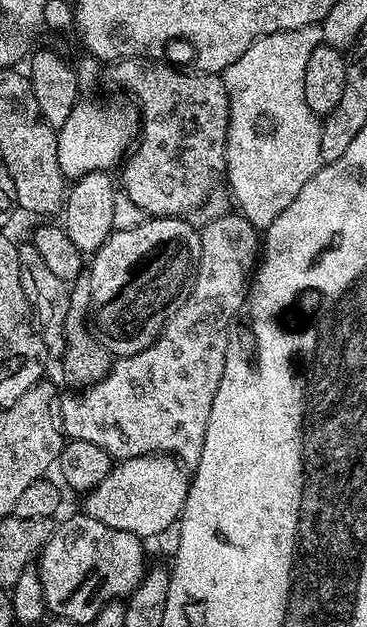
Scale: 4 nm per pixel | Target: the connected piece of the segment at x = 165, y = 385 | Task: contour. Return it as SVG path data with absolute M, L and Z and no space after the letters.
M223 214L207 219L207 224L204 226L201 225L202 253L200 254L198 277L192 286L192 290L188 294L188 298L170 315L170 321L162 327L162 332L159 336L144 350L140 350L131 356L115 359L110 365L110 373L100 382L96 382L92 385L91 388L84 388L81 389L81 391L67 391L67 396L64 397L63 400L61 397L61 399L57 401L56 411L59 420L62 422L62 430L70 440L92 442L92 446L100 446L100 450L104 450L111 458L118 462L127 460L128 458L136 458L137 456L152 456L155 454L172 456L175 460L186 466L193 466L200 462L200 450L204 450L204 434L208 430L208 414L212 414L212 398L216 398L216 390L220 386L220 378L224 378L224 362L226 361L226 355L230 349L232 329L235 327L236 317L243 311L246 303L246 293L254 275L256 261L260 256L259 229L254 228L240 214L230 215L231 214Z

